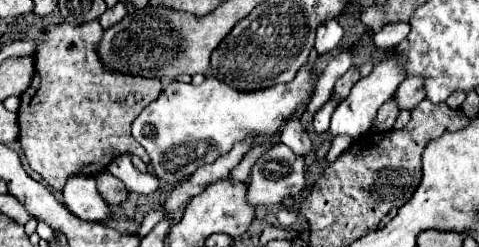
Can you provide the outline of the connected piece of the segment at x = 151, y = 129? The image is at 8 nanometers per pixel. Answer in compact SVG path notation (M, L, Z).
M312 51L308 63L298 71L294 81L250 93L236 91L214 77L206 77L200 87L172 81L160 91L158 99L144 107L134 119L132 137L150 155L150 165L154 167L156 177L176 185L190 177L198 167L214 163L218 155L230 151L232 143L246 139L250 133L254 133L256 139L274 135L312 95L316 87L314 63L316 51Z

